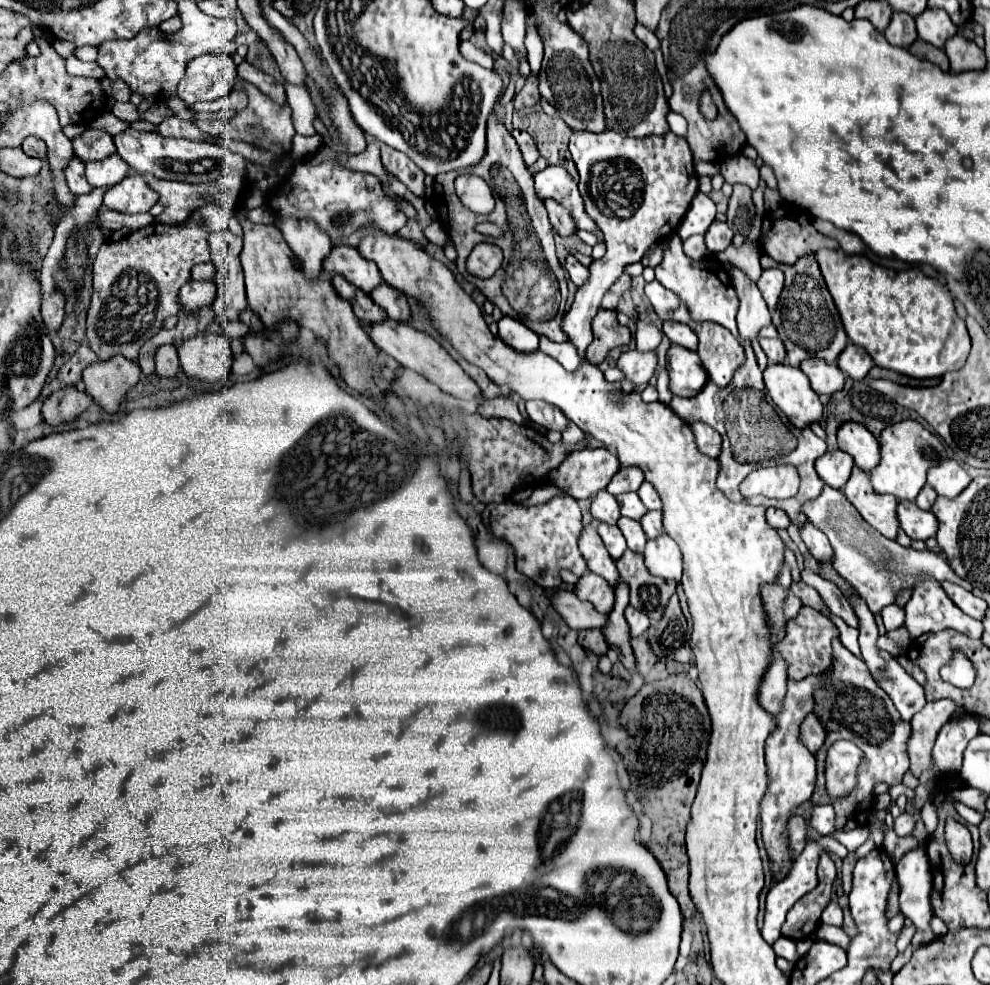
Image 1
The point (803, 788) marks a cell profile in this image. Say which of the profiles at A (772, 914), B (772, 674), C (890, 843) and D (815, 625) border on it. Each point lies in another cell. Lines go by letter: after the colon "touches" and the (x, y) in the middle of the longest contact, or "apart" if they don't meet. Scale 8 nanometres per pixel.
A: touches (791, 863)
B: touches (784, 698)
C: apart
D: touches (807, 676)

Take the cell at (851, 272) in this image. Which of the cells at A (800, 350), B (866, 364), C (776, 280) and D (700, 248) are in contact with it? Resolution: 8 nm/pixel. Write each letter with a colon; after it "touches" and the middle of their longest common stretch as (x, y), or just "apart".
A: touches (841, 321)
B: touches (865, 350)
C: apart
D: apart

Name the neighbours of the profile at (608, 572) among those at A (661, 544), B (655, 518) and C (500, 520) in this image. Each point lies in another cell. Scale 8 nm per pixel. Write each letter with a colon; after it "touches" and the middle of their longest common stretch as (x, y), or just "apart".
A: apart
B: apart
C: touches (579, 549)

